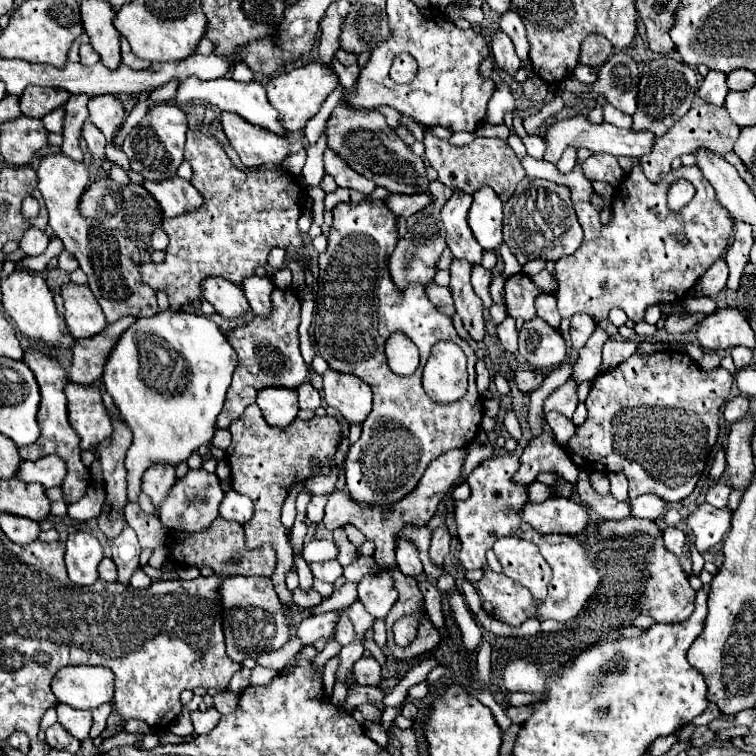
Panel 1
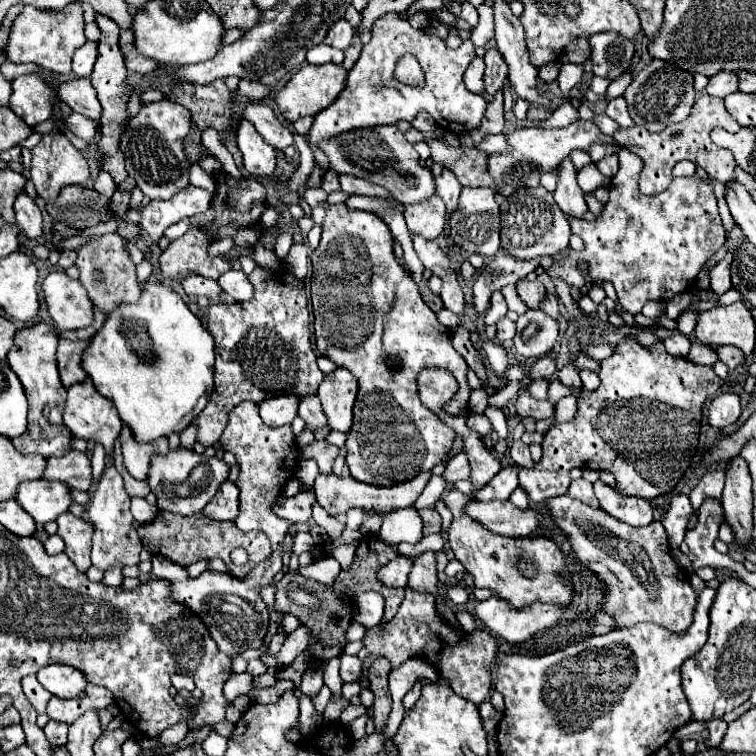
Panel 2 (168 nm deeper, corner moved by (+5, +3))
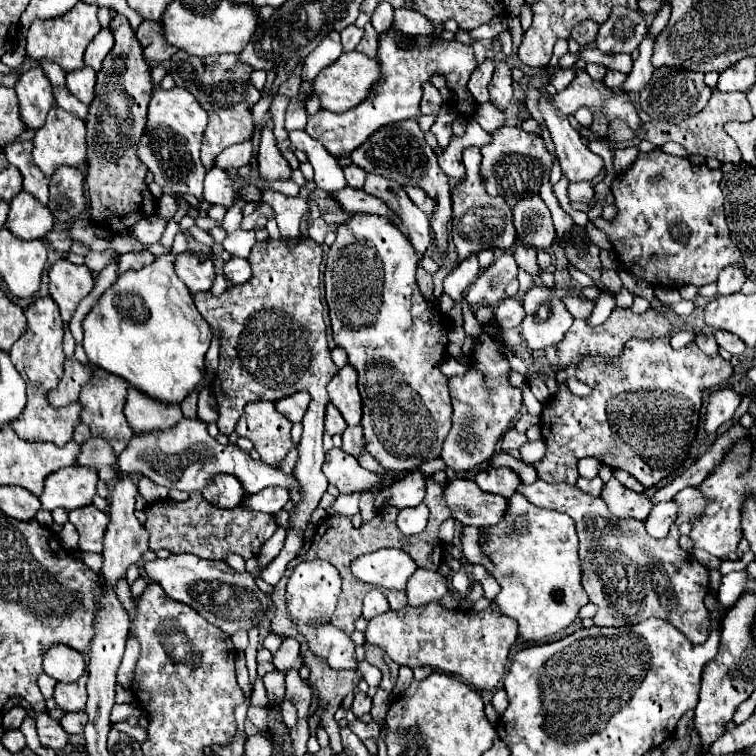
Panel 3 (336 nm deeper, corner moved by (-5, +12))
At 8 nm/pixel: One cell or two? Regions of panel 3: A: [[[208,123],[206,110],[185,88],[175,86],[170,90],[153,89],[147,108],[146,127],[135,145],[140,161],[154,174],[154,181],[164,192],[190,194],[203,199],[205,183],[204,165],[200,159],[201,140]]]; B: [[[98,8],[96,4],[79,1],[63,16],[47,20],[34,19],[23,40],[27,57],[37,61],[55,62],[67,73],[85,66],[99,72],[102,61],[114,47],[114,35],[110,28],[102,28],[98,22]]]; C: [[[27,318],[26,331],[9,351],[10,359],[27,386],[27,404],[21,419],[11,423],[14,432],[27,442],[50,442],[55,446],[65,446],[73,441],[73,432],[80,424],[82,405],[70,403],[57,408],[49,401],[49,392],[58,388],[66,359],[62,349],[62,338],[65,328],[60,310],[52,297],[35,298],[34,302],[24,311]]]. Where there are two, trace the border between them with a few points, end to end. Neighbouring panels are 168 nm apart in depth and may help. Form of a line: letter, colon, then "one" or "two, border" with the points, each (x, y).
A: one
B: two, border (101, 27), (84, 50), (82, 59), (85, 65)
C: one

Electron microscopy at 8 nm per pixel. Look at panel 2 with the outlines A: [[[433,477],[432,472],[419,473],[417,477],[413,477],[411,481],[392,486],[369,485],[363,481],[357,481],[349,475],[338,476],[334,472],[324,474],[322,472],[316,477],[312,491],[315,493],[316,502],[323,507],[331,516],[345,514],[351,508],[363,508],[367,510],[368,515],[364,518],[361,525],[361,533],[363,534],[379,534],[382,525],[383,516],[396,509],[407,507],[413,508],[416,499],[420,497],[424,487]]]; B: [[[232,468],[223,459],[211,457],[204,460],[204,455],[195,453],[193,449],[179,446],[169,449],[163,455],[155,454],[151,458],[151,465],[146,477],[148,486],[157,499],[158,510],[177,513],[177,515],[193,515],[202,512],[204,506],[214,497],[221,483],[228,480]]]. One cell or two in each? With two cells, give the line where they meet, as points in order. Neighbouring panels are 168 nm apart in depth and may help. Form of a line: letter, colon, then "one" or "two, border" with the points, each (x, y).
A: one
B: one

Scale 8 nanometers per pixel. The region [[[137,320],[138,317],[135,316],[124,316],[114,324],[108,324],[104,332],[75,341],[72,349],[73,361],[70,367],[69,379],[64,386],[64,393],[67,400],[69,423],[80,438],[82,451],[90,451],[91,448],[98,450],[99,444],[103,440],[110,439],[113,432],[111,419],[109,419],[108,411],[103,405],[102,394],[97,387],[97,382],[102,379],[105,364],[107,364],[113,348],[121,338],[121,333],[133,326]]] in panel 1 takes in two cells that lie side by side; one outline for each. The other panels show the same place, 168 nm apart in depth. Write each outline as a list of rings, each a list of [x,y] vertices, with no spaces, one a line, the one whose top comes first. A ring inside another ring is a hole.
[[[124,316],[114,324],[108,324],[104,332],[75,341],[69,379],[82,385],[97,384],[102,379],[105,364],[121,333],[137,320],[135,316]]]
[[[68,379],[64,393],[69,423],[80,438],[81,450],[90,451],[91,448],[98,450],[103,440],[110,439],[113,426],[97,384],[82,385]]]

